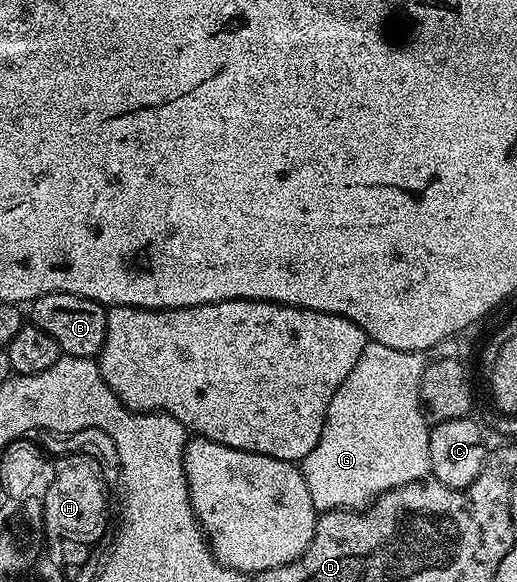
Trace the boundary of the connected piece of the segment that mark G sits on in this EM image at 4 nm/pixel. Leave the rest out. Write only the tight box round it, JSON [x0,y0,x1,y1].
[299,342,431,512]

